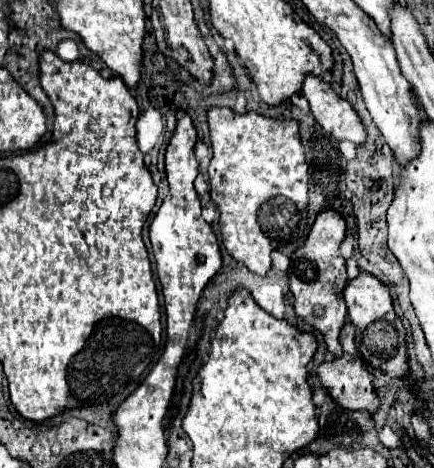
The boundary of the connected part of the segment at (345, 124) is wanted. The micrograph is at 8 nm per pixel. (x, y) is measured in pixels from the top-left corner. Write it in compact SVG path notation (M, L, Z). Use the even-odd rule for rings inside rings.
M306 75L302 95L310 103L310 111L316 123L324 131L332 133L338 141L348 139L356 145L366 141L366 131L360 123L360 117L356 115L352 105L330 87L330 83L316 75Z

